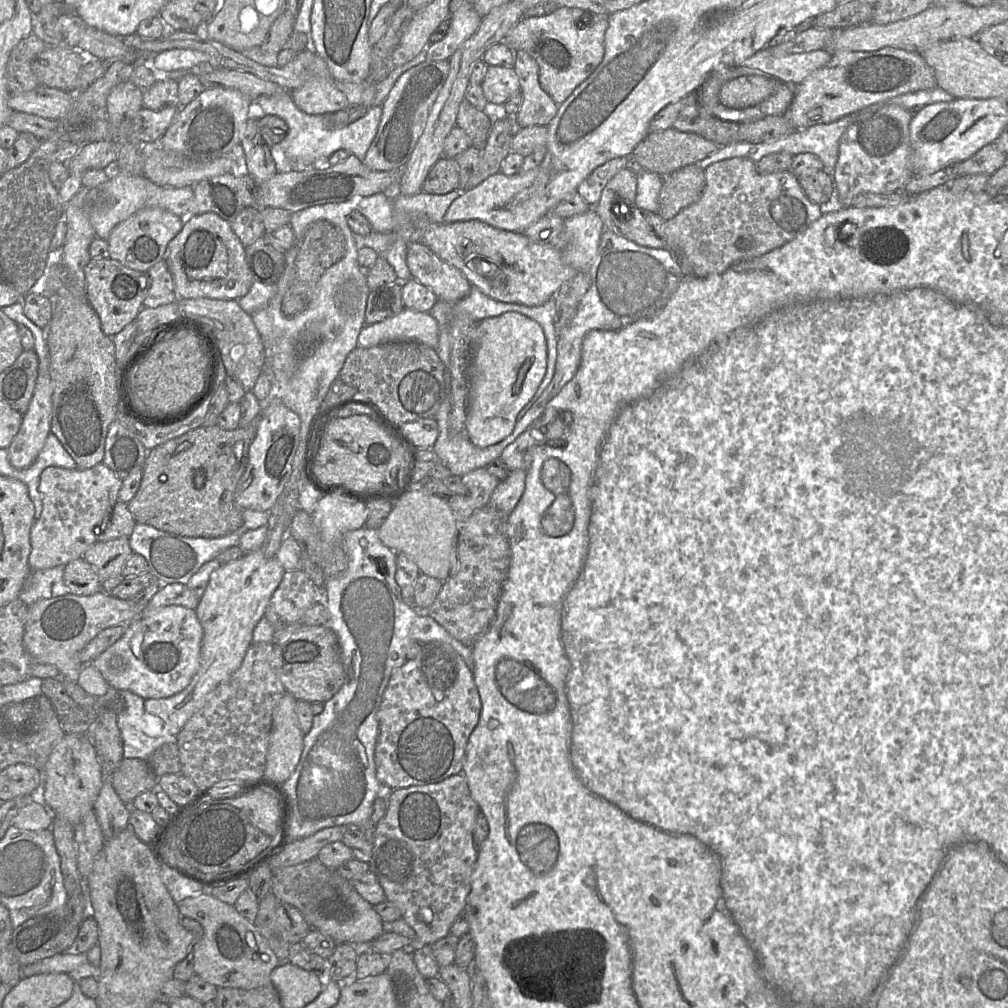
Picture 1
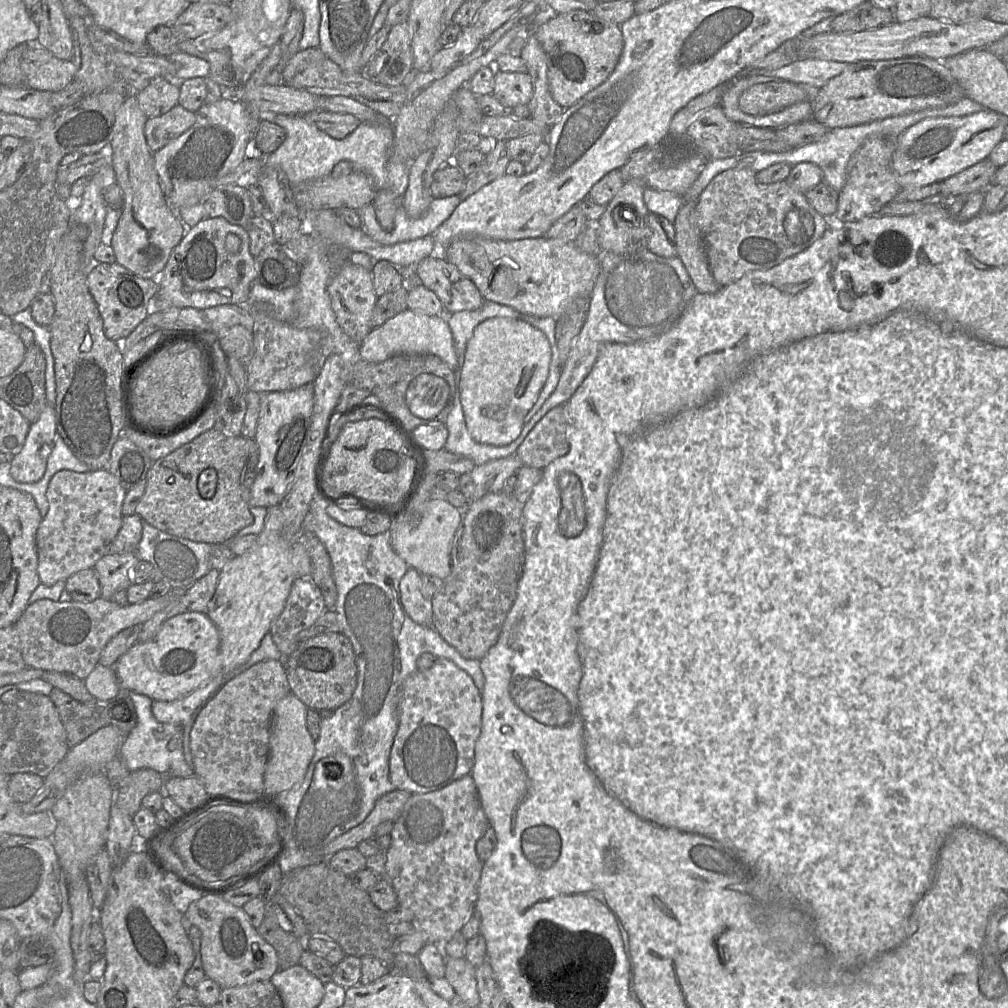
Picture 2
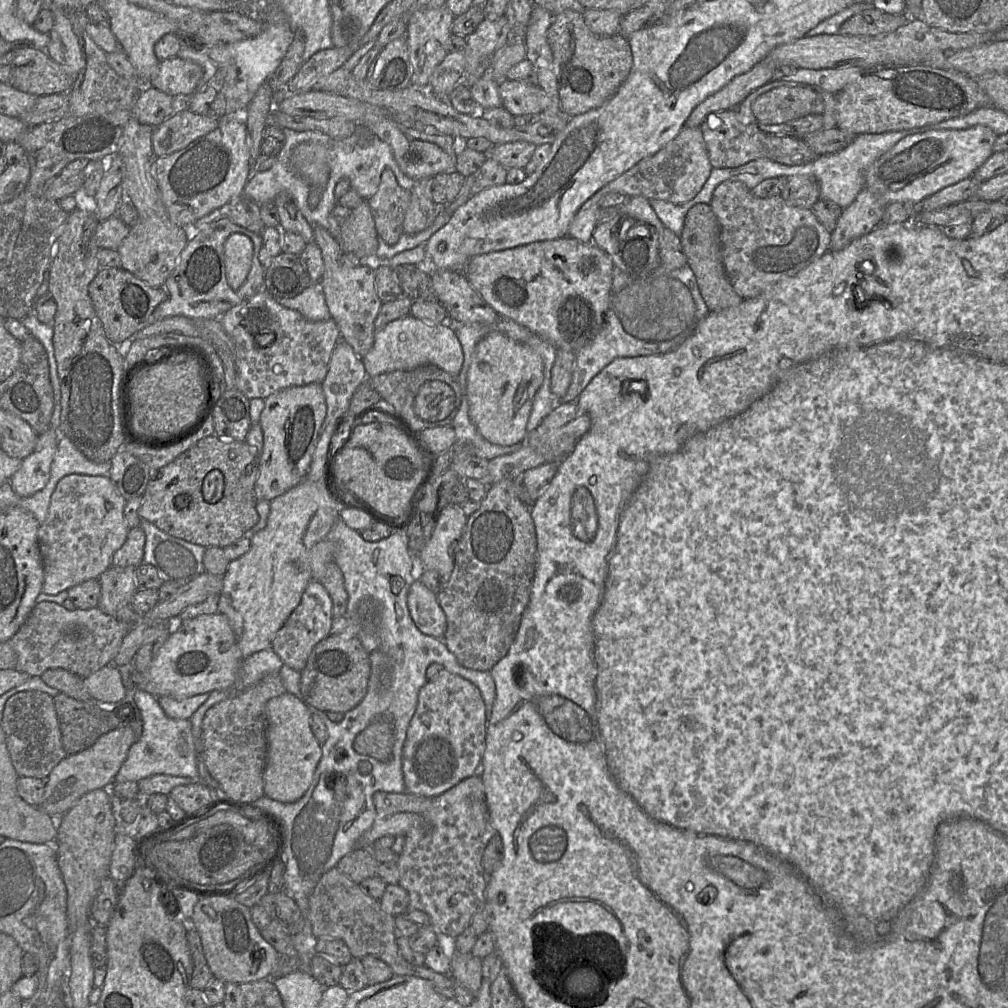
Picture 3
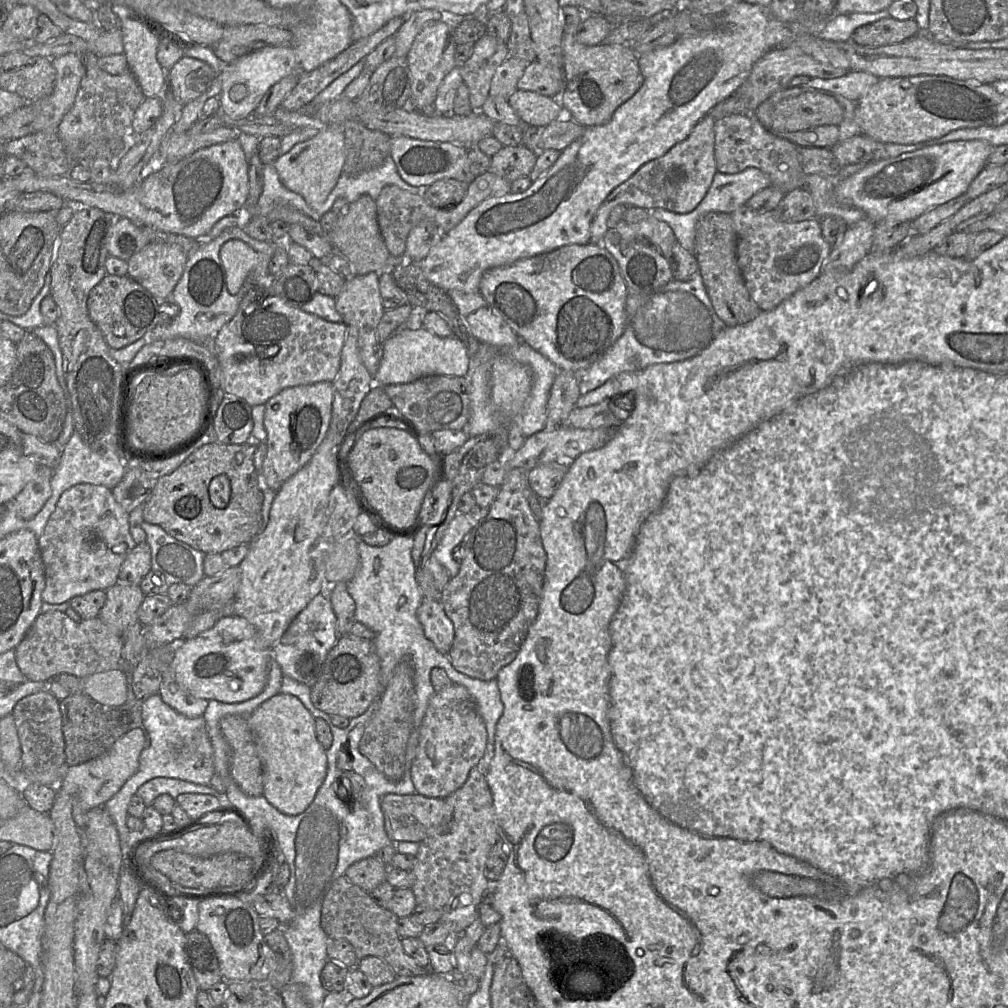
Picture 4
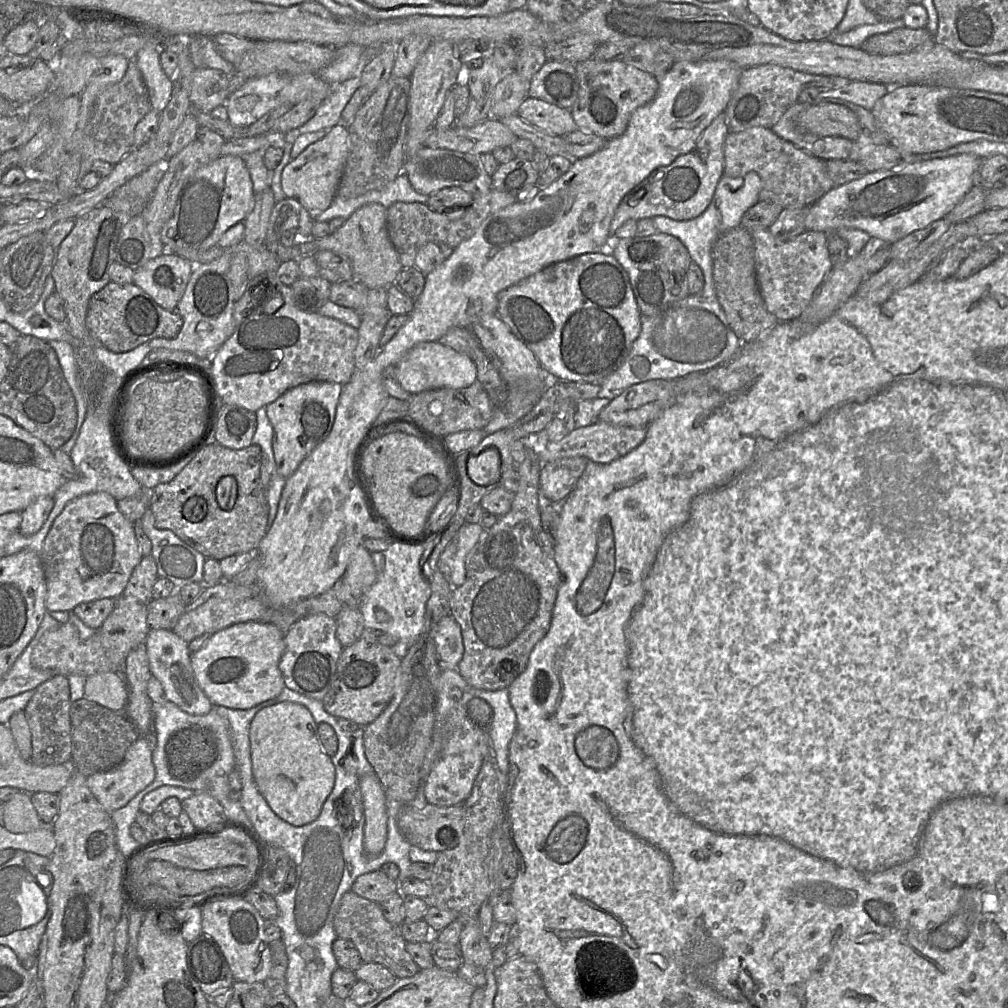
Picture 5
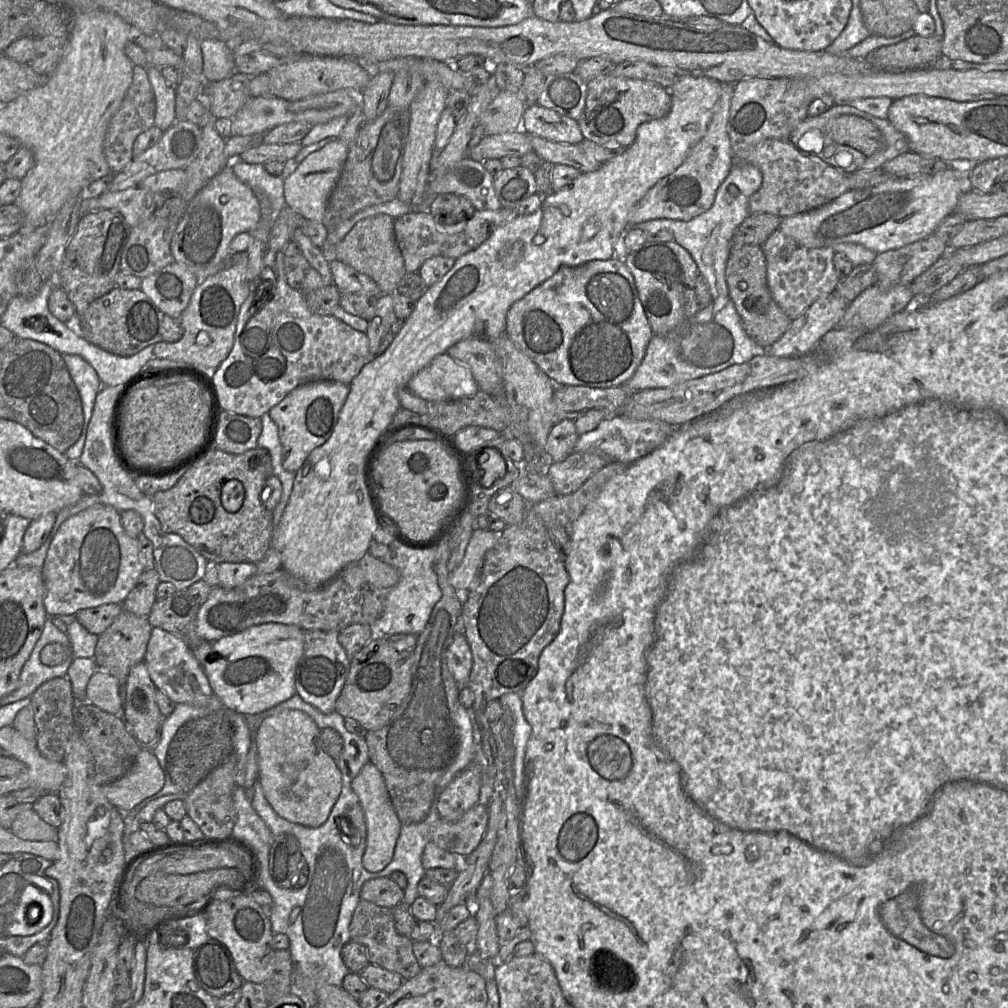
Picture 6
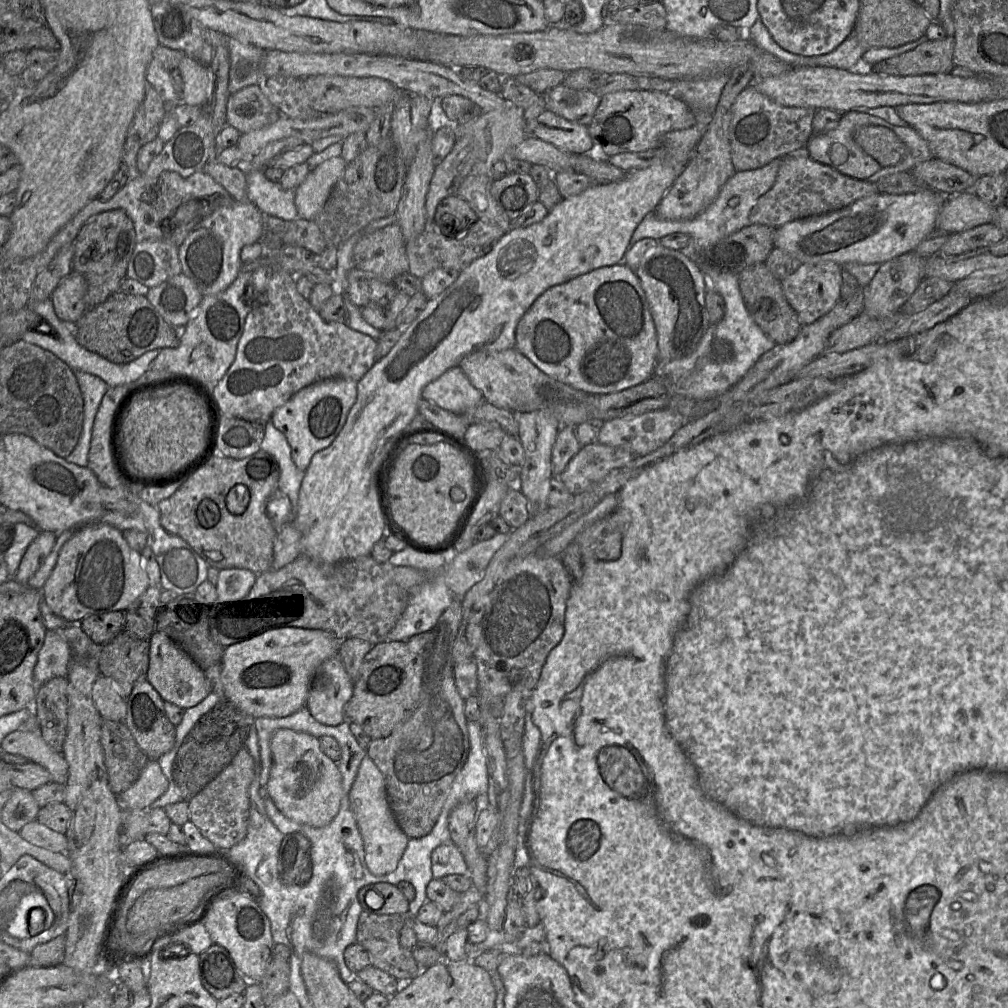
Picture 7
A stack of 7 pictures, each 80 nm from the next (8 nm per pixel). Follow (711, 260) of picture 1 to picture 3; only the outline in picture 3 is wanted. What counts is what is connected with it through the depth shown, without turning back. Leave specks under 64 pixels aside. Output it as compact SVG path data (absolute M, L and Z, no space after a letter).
M739 180L720 183L709 206L721 227L726 275L743 299L764 295L831 249L831 232L821 224L812 209L790 205L782 196L757 197Z

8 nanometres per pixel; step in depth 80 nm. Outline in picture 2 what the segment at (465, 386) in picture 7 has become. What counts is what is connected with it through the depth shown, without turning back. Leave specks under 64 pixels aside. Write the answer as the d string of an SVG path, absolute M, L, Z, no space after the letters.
M405 309L371 329L359 345L359 358L368 362L382 362L398 354L429 353L438 356L452 370L457 366L457 356L449 326L442 315L427 315L415 310Z

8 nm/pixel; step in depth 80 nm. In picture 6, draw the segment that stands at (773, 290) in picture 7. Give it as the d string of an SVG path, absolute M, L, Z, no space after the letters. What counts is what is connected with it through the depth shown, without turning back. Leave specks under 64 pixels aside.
M733 237L725 271L729 297L739 314L746 334L767 349L789 329L792 320L774 301L767 284L767 263L762 247Z

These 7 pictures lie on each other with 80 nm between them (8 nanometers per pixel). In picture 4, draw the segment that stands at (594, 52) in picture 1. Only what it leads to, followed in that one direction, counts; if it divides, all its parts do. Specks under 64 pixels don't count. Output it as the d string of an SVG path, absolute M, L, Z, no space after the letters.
M562 1L564 17L562 37L565 88L560 103L568 110L572 120L584 127L602 125L610 121L614 112L629 100L642 86L643 75L638 55L629 45L606 44L586 46L577 40L584 12L571 1Z

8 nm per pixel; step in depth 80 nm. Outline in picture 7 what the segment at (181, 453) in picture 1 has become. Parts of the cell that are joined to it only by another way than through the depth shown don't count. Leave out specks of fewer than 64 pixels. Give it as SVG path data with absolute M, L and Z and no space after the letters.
M262 449L244 459L233 459L218 454L180 484L173 495L158 503L161 525L168 533L185 540L207 562L208 566L218 570L248 569L256 575L270 571L276 531L268 514L267 504L279 489L279 477L277 461Z

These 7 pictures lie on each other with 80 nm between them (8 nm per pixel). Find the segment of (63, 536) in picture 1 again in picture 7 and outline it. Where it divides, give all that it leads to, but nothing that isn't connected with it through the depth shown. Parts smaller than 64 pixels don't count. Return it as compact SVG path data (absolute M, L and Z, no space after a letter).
M96 522L74 530L62 545L55 566L42 588L42 599L55 615L70 622L80 622L89 615L125 612L149 586L141 554L128 545L120 530L107 523Z

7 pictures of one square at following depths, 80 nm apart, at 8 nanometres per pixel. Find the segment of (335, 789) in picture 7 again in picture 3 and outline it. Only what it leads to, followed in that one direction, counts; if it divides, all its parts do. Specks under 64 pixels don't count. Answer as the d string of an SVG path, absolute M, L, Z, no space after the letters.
M291 693L270 699L265 707L267 758L264 795L282 803L298 801L308 790L321 759L322 748L310 726L308 705Z

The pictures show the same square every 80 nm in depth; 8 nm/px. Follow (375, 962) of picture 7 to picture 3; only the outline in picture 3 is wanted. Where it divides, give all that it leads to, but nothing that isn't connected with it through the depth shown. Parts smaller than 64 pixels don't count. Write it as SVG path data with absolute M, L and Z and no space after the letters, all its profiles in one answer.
M338 868L324 874L309 896L307 919L315 937L341 939L349 948L354 959L373 955L392 969L394 975L416 976L432 983L444 998L454 998L453 978L439 974L425 965L417 966L408 962L400 953L394 933L394 916L386 913L379 901L364 893L360 885Z

